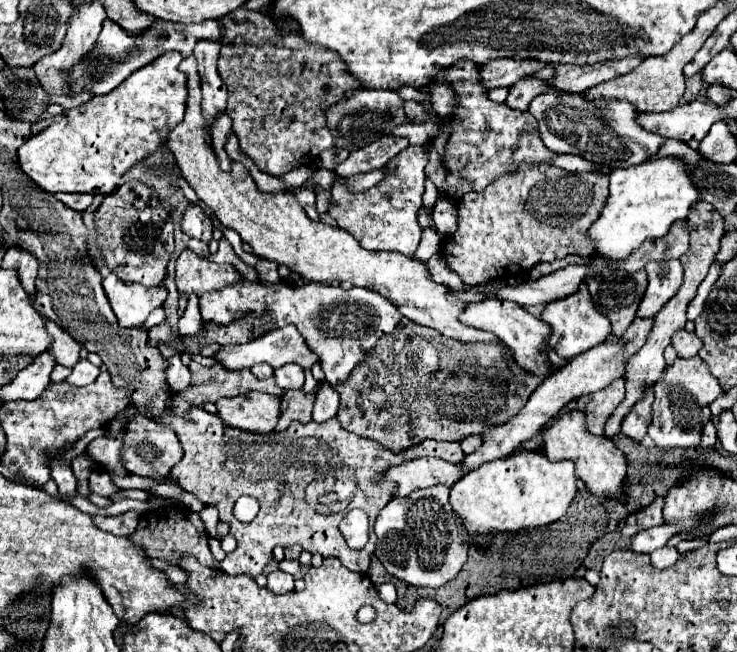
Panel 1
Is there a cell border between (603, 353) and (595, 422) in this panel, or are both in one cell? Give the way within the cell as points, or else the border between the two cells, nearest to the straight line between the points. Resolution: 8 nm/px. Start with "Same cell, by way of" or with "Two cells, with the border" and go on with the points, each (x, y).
Two cells, with the border (563, 409), (568, 402), (588, 394), (593, 394), (621, 377)

